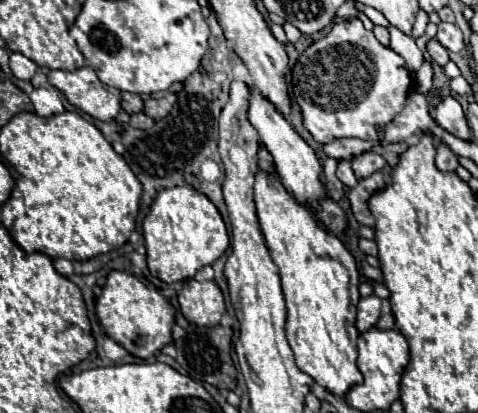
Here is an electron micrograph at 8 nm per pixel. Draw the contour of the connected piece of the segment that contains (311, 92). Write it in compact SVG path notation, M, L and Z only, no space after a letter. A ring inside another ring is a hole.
M357 17L337 21L323 39L311 43L299 55L291 71L291 85L303 115L303 127L319 143L341 137L377 141L377 127L387 125L401 113L407 93L415 87L405 61L383 47Z

